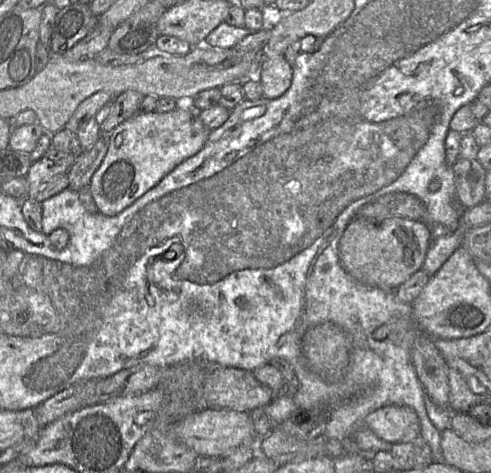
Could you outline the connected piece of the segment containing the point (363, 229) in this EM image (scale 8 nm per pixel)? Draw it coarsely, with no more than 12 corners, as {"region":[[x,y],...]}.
{"region":[[353,219],[338,252],[358,282],[396,289],[422,268],[423,221]]}

